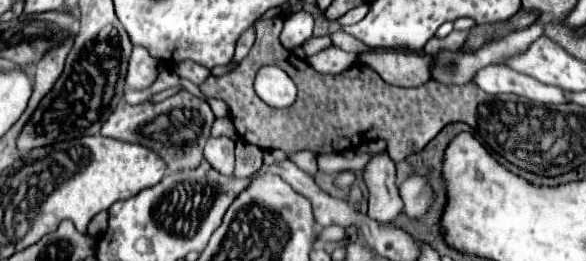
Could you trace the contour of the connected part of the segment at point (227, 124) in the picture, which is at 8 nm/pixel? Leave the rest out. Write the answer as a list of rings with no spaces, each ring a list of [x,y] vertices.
[[[226,116],[226,118],[216,118],[214,124],[212,124],[212,136],[230,136],[232,140],[238,140],[238,134],[232,126],[232,120]]]

